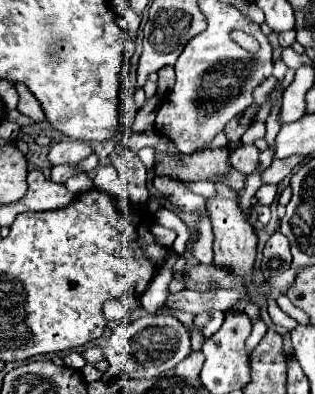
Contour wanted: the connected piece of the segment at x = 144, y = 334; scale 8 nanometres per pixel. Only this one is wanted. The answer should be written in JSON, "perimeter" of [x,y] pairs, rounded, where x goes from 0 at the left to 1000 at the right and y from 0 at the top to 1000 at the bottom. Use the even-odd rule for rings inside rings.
{"perimeter":[[[473,797],[416,817],[378,822],[327,888],[346,944],[359,954],[410,954],[410,959],[486,959],[511,944],[556,934],[587,904],[606,893],[606,843],[537,797]]]}

